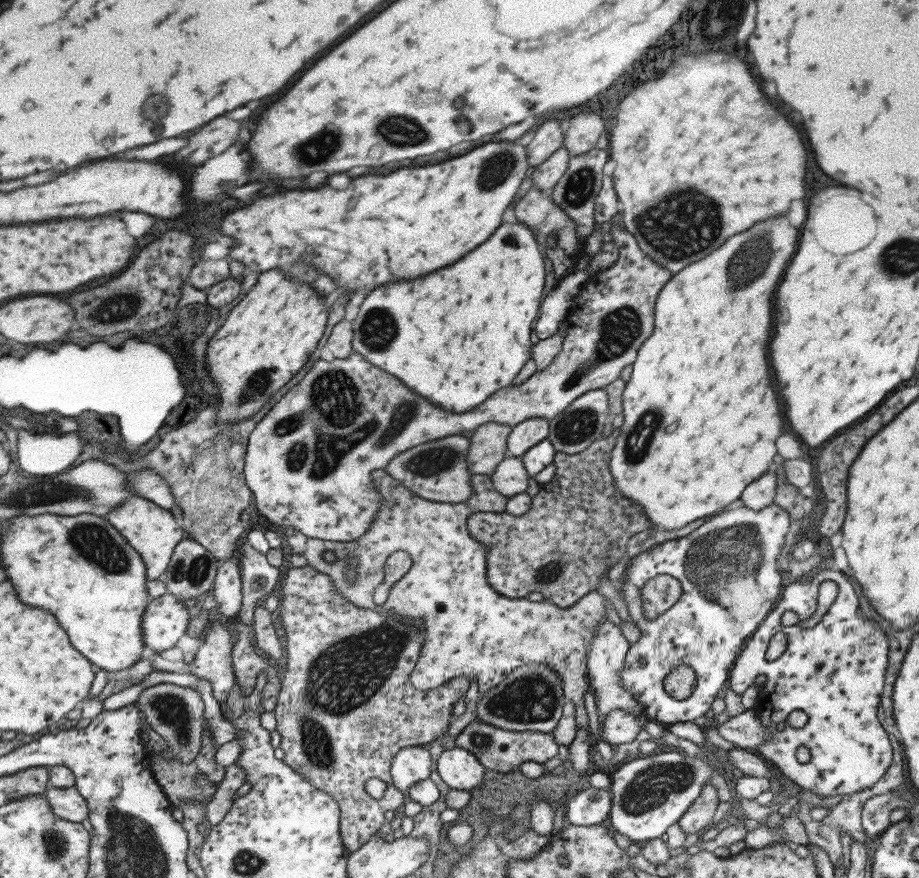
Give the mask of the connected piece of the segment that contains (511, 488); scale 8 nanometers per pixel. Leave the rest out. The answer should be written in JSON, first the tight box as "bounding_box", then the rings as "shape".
{"bounding_box":[489,456,529,497],"shape":[[[506,456],[497,464],[489,477],[493,490],[506,497],[525,493],[529,479],[520,457],[517,456]]]}

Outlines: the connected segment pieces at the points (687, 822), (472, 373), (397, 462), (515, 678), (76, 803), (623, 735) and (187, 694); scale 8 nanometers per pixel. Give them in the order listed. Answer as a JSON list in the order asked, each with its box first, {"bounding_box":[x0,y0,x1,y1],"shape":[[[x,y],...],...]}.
[{"bounding_box":[677,784,721,839],"shape":[[[705,784],[699,798],[691,803],[686,812],[683,812],[681,818],[677,820],[679,830],[692,839],[699,830],[711,823],[717,812],[717,806],[721,804],[717,799],[715,788],[710,784]]]},{"bounding_box":[351,221,545,413],"shape":[[[516,221],[513,223],[500,223],[493,231],[493,236],[489,236],[489,240],[479,244],[469,254],[465,254],[461,260],[457,260],[457,264],[451,264],[449,268],[441,268],[441,270],[431,272],[429,276],[421,276],[417,280],[385,284],[381,288],[369,291],[363,302],[361,302],[361,306],[359,306],[359,312],[357,312],[356,317],[351,322],[353,329],[352,351],[360,354],[373,366],[377,366],[377,368],[389,372],[391,376],[399,378],[407,388],[411,388],[413,392],[417,392],[419,396],[423,396],[425,400],[429,400],[431,404],[435,404],[435,406],[439,406],[443,410],[451,410],[451,412],[457,413],[474,410],[493,392],[509,386],[511,380],[517,376],[521,366],[529,360],[532,348],[529,332],[531,332],[531,322],[535,320],[542,302],[541,292],[543,292],[543,285],[545,284],[544,270],[543,256],[539,252],[536,240],[528,226]]]},{"bounding_box":[384,434,470,504],"shape":[[[459,434],[446,436],[432,441],[425,441],[403,452],[398,452],[384,466],[384,471],[401,486],[410,490],[419,498],[431,502],[455,504],[469,498],[470,472],[465,462],[468,451],[468,438]]]},{"bounding_box":[475,663,568,732],"shape":[[[525,663],[509,672],[497,686],[479,695],[475,704],[475,719],[513,732],[551,732],[568,705],[556,672],[546,664]]]},{"bounding_box":[43,787,87,823],"shape":[[[74,787],[49,788],[43,794],[43,798],[51,807],[53,815],[59,819],[81,823],[87,820],[87,803]]]},{"bounding_box":[600,707,649,745],"shape":[[[640,707],[637,710],[639,713],[635,715],[630,711],[610,710],[604,716],[603,722],[600,723],[602,740],[609,745],[631,742],[636,734],[644,728],[645,723],[649,721]]]},{"bounding_box":[134,683,203,763],"shape":[[[159,683],[144,688],[134,706],[139,710],[144,722],[167,742],[173,759],[179,763],[189,763],[200,750],[203,729],[203,703],[195,689],[170,683]]]}]

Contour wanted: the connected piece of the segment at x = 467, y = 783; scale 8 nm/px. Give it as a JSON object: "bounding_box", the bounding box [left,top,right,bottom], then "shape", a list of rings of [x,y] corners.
{"bounding_box":[433,747,485,792],"shape":[[[458,747],[445,749],[439,756],[434,756],[433,770],[449,789],[454,790],[470,792],[485,778],[485,769],[473,753]]]}

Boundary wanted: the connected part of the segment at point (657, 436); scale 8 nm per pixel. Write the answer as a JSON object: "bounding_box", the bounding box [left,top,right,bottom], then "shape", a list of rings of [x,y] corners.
{"bounding_box":[608,216,799,530],"shape":[[[785,216],[757,222],[753,228],[731,236],[717,248],[717,260],[715,250],[683,268],[677,274],[673,274],[670,280],[659,290],[653,307],[653,334],[637,348],[635,360],[631,363],[632,372],[621,395],[621,414],[623,423],[618,429],[615,444],[610,452],[608,469],[613,477],[613,484],[617,492],[620,492],[627,500],[636,506],[641,506],[642,514],[648,518],[650,524],[661,530],[677,530],[683,528],[693,520],[699,520],[703,516],[709,516],[713,512],[723,510],[727,504],[737,500],[742,490],[759,478],[767,470],[771,469],[776,448],[773,440],[777,440],[779,434],[785,430],[783,422],[783,410],[781,404],[777,404],[777,394],[771,390],[769,380],[769,366],[767,366],[767,338],[771,332],[771,300],[773,292],[777,288],[779,276],[783,274],[783,268],[787,266],[789,258],[795,252],[799,232],[789,226],[789,220]]]}

